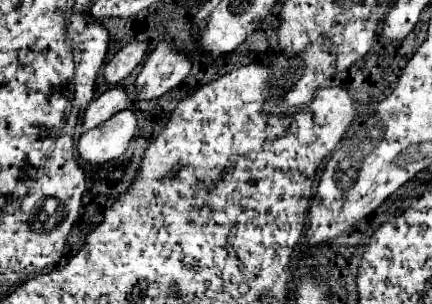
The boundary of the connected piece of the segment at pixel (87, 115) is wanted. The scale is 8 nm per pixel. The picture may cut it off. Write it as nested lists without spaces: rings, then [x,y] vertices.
[[[114,85],[110,87],[106,93],[102,93],[100,97],[96,97],[84,111],[84,125],[82,129],[92,129],[96,125],[100,125],[102,121],[110,119],[114,113],[126,109],[130,103],[128,93],[122,85]]]

